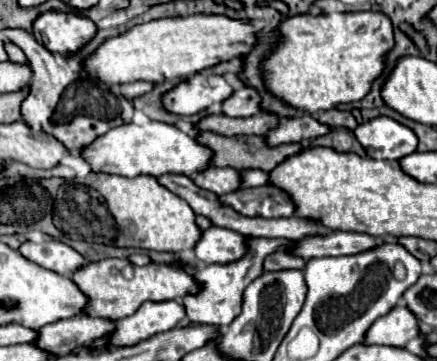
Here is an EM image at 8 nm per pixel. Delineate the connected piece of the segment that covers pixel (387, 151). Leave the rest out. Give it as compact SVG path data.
M390 117L370 119L358 125L354 135L372 159L402 159L418 147L416 133Z

